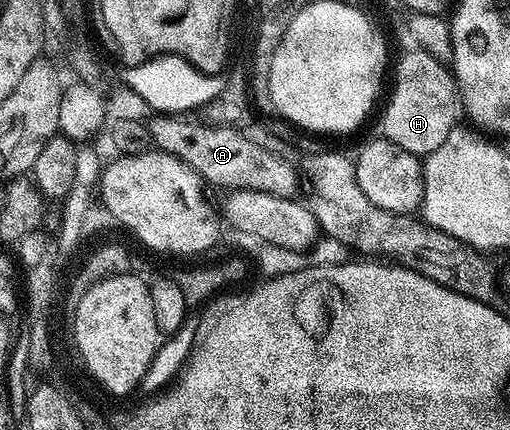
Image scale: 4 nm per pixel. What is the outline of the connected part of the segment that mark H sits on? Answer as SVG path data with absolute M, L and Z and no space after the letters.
M417 50L421 51L409 51L397 63L397 80L381 115L380 134L399 145L401 151L424 157L447 141L447 133L458 126L457 118L462 118L463 104L452 70L435 56L428 55L425 52L428 50Z

